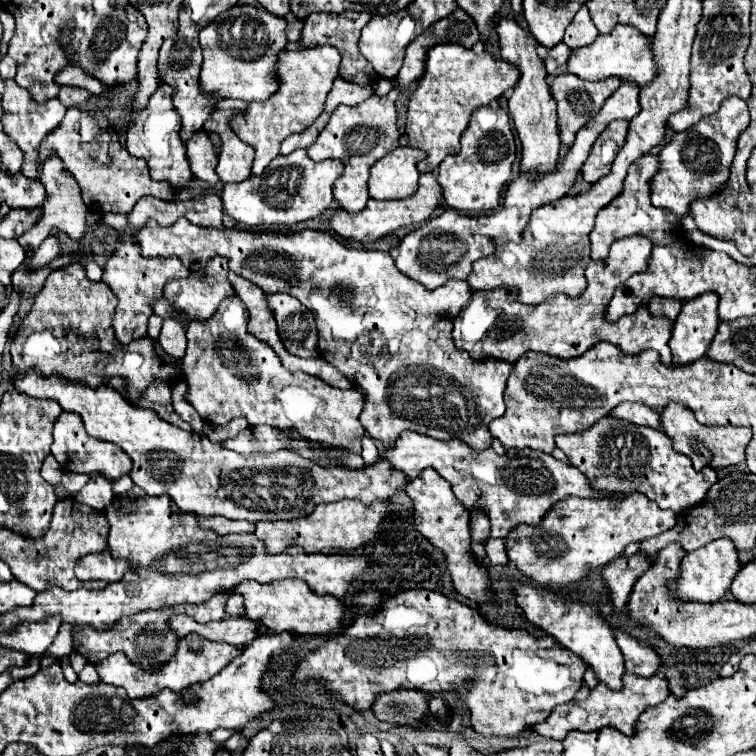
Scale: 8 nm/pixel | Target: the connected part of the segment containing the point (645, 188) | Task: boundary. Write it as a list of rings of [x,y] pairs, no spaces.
[[[646,154],[644,158],[638,158],[628,170],[622,194],[598,212],[596,226],[590,234],[592,258],[594,260],[606,258],[608,250],[610,250],[610,244],[614,240],[620,240],[620,238],[626,238],[626,236],[632,236],[632,234],[644,234],[656,246],[668,246],[668,244],[672,244],[680,238],[680,220],[672,212],[656,208],[650,202],[650,182],[656,176],[656,170],[658,170],[658,156]]]

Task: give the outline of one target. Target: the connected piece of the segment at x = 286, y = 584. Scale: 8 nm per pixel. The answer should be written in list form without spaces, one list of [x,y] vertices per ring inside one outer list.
[[[276,580],[268,584],[260,582],[240,582],[236,590],[230,594],[242,594],[246,616],[252,620],[262,620],[266,628],[272,632],[292,632],[292,634],[316,634],[316,636],[328,636],[330,632],[336,634],[342,628],[344,618],[344,604],[334,596],[318,596],[310,592],[304,580]]]

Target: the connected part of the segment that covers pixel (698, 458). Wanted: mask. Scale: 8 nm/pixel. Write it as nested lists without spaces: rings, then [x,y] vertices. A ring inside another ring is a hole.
[[[670,402],[668,408],[664,408],[660,412],[660,416],[662,416],[662,430],[672,438],[676,452],[686,454],[692,460],[696,470],[702,470],[706,466],[714,468],[714,470],[728,468],[728,466],[736,466],[736,464],[744,462],[744,458],[746,458],[744,450],[752,438],[752,432],[748,428],[704,426],[694,418],[692,410],[688,410],[682,404],[676,404],[676,402]]]

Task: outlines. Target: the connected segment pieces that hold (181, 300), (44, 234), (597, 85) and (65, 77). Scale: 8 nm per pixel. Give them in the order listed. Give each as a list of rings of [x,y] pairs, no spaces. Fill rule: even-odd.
[[[214,258],[208,262],[208,266],[204,270],[192,272],[188,278],[182,280],[172,280],[166,284],[164,288],[164,298],[170,302],[170,306],[178,312],[178,320],[182,324],[188,324],[192,320],[208,320],[216,310],[218,304],[228,298],[234,296],[234,288],[228,282],[228,258]]]
[[[52,156],[48,158],[48,162],[44,162],[42,166],[42,172],[40,172],[40,182],[46,186],[46,202],[44,202],[44,212],[42,212],[42,218],[40,218],[40,224],[32,226],[32,230],[26,230],[18,242],[22,248],[26,248],[28,252],[32,250],[38,250],[38,246],[44,242],[44,238],[48,238],[50,230],[56,228],[56,230],[62,230],[68,234],[68,238],[80,242],[86,232],[88,232],[88,222],[86,222],[86,214],[88,214],[88,208],[86,204],[82,202],[82,196],[80,196],[80,188],[76,184],[76,180],[72,178],[72,174],[68,174],[64,168],[62,168],[62,160]]]
[[[570,72],[556,76],[552,80],[550,91],[554,100],[558,102],[558,132],[564,148],[572,146],[576,132],[602,108],[606,98],[610,98],[614,94],[614,90],[620,88],[620,84],[622,84],[622,80],[618,80],[618,78],[608,78],[608,80],[600,80],[600,82],[586,82]]]
[[[70,62],[64,70],[60,70],[60,72],[56,74],[56,84],[60,84],[60,86],[86,88],[86,90],[90,90],[92,94],[104,94],[104,92],[108,92],[108,86],[104,86],[100,80],[96,80],[96,78],[90,76],[90,74],[86,74],[86,70],[74,66],[72,62]]]

